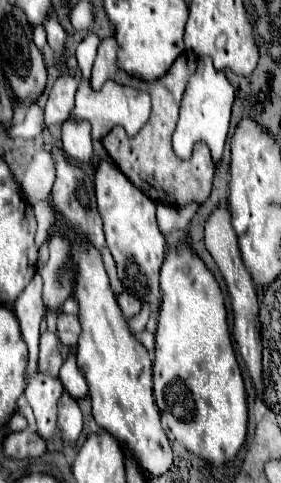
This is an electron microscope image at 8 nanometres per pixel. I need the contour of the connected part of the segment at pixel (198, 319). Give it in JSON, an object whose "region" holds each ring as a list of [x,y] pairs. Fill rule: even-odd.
{"region":[[[183,240],[177,244],[177,248],[167,250],[167,258],[161,266],[161,310],[155,338],[153,394],[169,434],[177,438],[177,442],[183,444],[189,452],[197,454],[213,466],[221,466],[223,462],[233,460],[235,454],[243,448],[247,438],[245,382],[229,332],[225,298],[211,270]]]}

